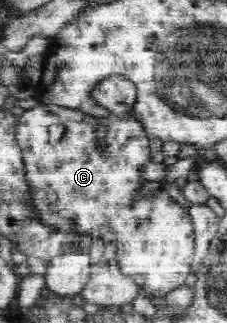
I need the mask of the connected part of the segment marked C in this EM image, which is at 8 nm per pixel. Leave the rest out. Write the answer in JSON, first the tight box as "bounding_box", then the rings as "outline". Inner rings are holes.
{"bounding_box":[16,76,195,297],"outline":[[[110,76],[105,77],[100,81],[96,88],[92,91],[93,101],[97,102],[99,110],[105,112],[103,117],[94,117],[92,114],[83,113],[78,109],[68,109],[65,106],[40,104],[24,111],[24,113],[18,117],[16,139],[17,144],[22,149],[22,156],[24,158],[24,164],[26,169],[26,178],[28,179],[31,195],[33,196],[34,210],[36,210],[37,217],[49,227],[58,229],[60,232],[72,232],[78,233],[80,236],[88,235],[89,237],[102,237],[102,239],[116,239],[120,241],[118,243],[118,267],[120,271],[126,274],[127,278],[134,280],[134,283],[139,287],[144,287],[144,292],[148,291],[148,296],[158,297],[166,295],[168,291],[174,290],[176,287],[183,285],[186,281],[186,277],[191,273],[193,255],[195,253],[195,230],[193,229],[193,221],[188,217],[188,211],[180,207],[180,203],[170,199],[166,193],[158,193],[146,201],[136,201],[132,199],[132,195],[144,185],[142,183],[142,177],[140,177],[140,165],[148,163],[150,161],[150,144],[151,140],[146,135],[146,130],[142,127],[142,124],[133,117],[133,105],[137,98],[137,88],[134,83],[126,79],[124,76]],[[102,135],[104,143],[108,146],[108,152],[104,154],[98,154],[96,149],[96,143],[98,143],[98,136]]]}

